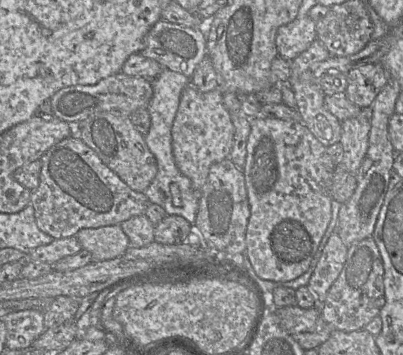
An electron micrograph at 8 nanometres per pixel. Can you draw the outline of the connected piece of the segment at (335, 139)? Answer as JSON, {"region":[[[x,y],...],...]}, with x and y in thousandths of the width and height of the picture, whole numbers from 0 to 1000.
{"region":[[[784,107],[767,135],[722,172],[722,211],[715,239],[730,259],[737,290],[737,313],[749,346],[769,366],[779,386],[806,414],[841,403],[849,380],[846,344],[806,299],[806,265],[792,239],[792,223],[782,220],[772,186],[779,177],[804,172],[821,161],[801,121]]]}

